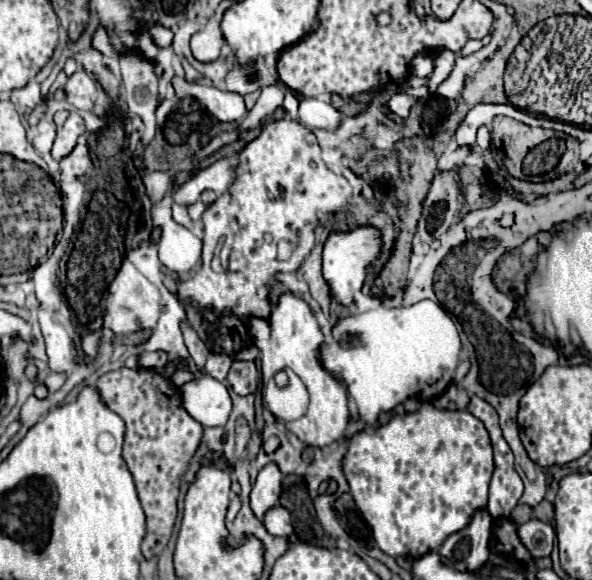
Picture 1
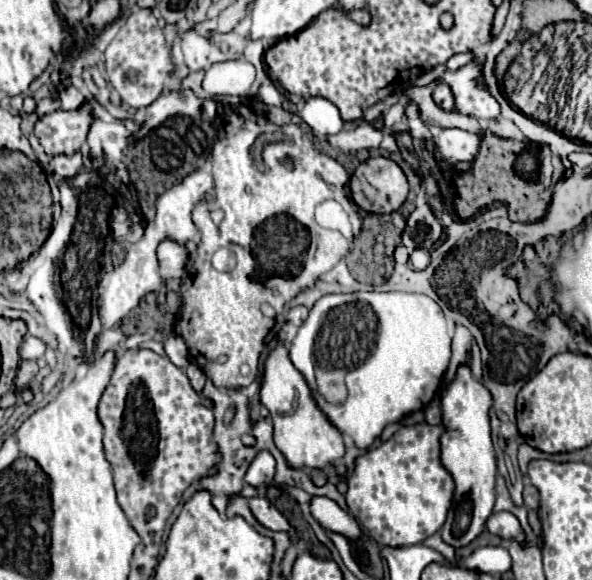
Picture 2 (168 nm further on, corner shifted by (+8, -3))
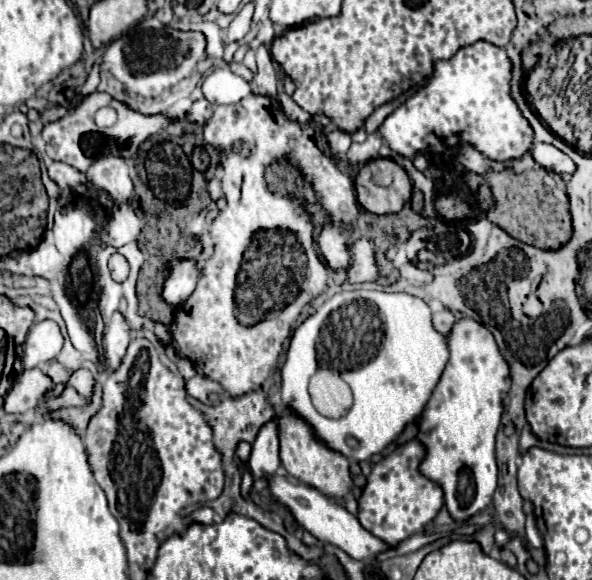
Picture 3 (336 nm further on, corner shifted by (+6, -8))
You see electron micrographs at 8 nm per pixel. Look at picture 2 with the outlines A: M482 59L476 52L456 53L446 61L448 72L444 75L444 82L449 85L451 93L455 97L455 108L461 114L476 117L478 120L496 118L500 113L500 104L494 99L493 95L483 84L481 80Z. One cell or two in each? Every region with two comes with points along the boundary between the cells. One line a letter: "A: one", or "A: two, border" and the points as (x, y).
A: two, border (477, 57), (460, 68), (448, 72)

